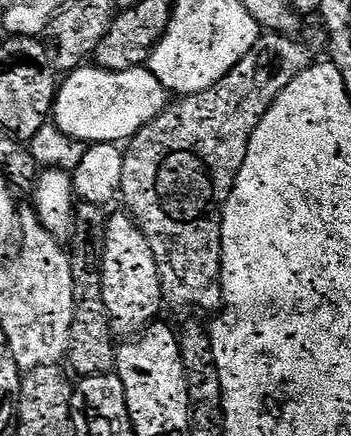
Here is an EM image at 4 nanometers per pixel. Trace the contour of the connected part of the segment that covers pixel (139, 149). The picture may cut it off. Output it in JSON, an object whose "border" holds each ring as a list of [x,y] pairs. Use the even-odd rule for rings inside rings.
{"border":[[[305,27],[302,39],[271,32],[261,35],[254,47],[242,56],[242,60],[212,89],[203,94],[185,94],[164,109],[159,118],[146,124],[127,143],[123,151],[122,180],[119,197],[124,198],[127,213],[136,222],[154,252],[154,260],[160,273],[163,301],[172,306],[193,306],[196,310],[221,309],[220,293],[220,216],[228,194],[236,182],[236,174],[242,168],[248,151],[248,142],[265,112],[274,99],[289,86],[290,81],[305,73],[313,65],[316,56],[325,49],[327,36],[323,27]],[[228,86],[230,92],[218,92]]]}

